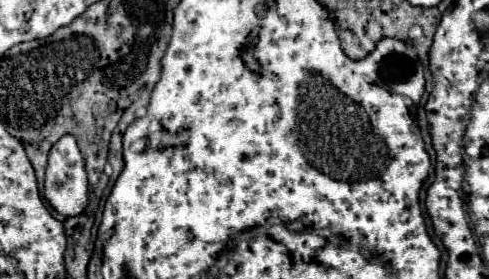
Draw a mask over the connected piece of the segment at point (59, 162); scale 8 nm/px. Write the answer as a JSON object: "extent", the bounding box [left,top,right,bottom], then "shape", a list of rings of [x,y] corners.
{"extent":[44,136,88,216],"shape":[[[64,136],[60,138],[48,156],[48,166],[46,166],[46,182],[44,182],[44,198],[50,202],[50,206],[62,214],[62,216],[78,216],[86,204],[88,204],[88,180],[86,180],[86,170],[84,170],[84,160],[82,154],[76,146],[74,136]]]}

